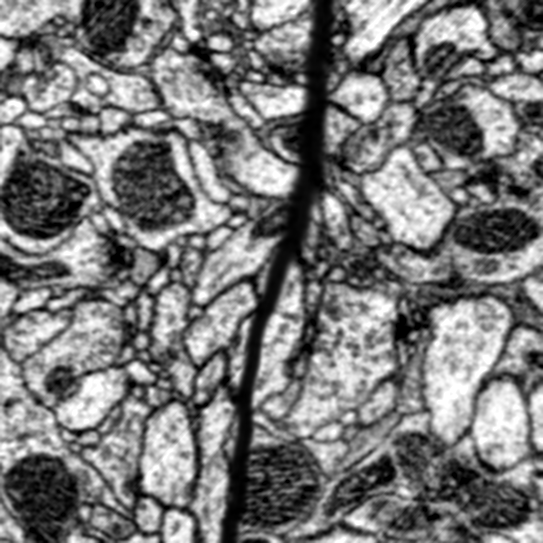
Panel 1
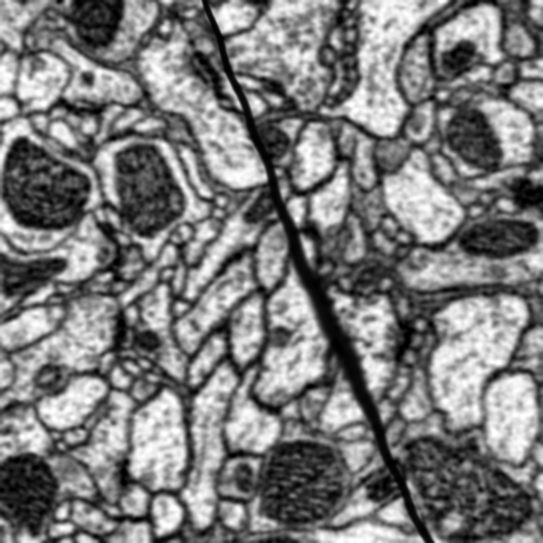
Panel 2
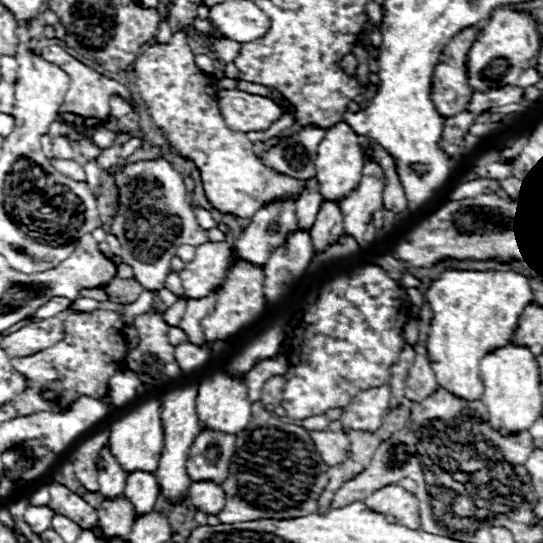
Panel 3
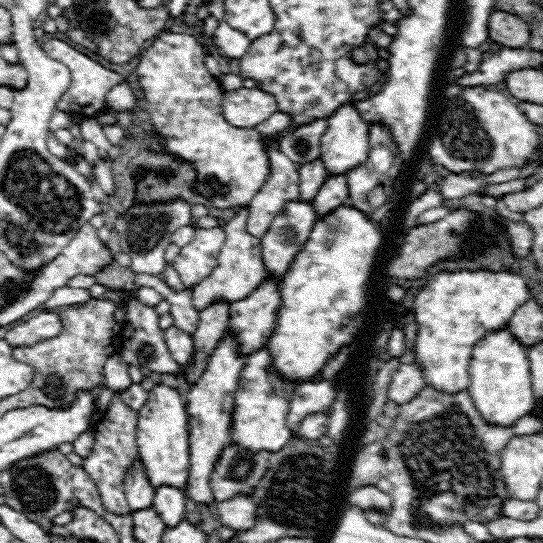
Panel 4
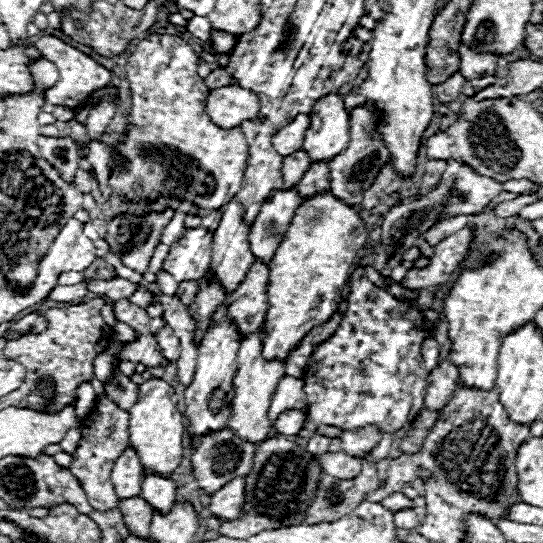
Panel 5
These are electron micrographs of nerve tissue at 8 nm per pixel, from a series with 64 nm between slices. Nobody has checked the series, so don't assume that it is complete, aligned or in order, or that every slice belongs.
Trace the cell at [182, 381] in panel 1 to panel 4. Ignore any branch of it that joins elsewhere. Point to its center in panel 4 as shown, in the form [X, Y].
[147, 349]

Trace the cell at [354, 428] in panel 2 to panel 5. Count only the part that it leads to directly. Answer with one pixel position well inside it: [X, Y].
[319, 444]

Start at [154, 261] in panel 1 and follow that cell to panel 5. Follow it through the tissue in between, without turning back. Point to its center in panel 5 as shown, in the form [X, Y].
[102, 271]

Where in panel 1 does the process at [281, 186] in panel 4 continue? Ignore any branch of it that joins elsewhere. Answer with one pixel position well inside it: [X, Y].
[238, 260]

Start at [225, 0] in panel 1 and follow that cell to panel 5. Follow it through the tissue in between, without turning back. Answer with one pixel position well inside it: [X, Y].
[238, 11]

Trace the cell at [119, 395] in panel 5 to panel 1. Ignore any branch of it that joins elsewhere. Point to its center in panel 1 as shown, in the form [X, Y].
[157, 398]

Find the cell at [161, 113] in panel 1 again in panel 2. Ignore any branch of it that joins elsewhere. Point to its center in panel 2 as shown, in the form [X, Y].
[132, 114]

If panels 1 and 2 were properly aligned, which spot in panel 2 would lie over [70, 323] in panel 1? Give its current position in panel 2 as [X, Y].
[63, 319]

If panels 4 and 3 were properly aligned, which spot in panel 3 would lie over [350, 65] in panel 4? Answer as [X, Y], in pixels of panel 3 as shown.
[342, 72]

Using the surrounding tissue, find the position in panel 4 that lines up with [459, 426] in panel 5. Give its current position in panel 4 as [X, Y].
[431, 418]

